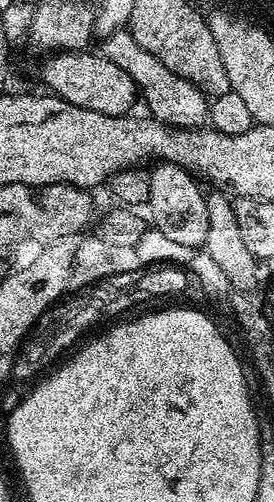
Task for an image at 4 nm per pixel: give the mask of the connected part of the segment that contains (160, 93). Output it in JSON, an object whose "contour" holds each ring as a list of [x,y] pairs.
{"contour":[[[124,28],[113,32],[108,38],[102,39],[101,53],[108,58],[117,68],[121,68],[129,74],[135,82],[135,89],[141,95],[141,102],[147,105],[146,113],[167,126],[180,128],[199,128],[209,118],[209,98],[202,90],[199,90],[185,76],[177,76],[177,72],[169,72],[157,56],[152,56],[133,40],[130,30]]]}

